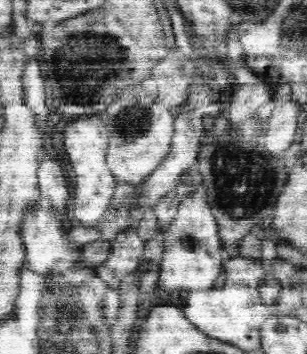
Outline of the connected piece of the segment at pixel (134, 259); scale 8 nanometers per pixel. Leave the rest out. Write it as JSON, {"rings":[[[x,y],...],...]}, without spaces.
{"rings":[[[125,228],[112,242],[112,249],[105,262],[96,265],[97,273],[109,285],[105,312],[109,312],[109,320],[117,318],[120,306],[120,286],[127,274],[134,272],[142,265],[142,254],[145,241],[137,234],[135,228]]]}

